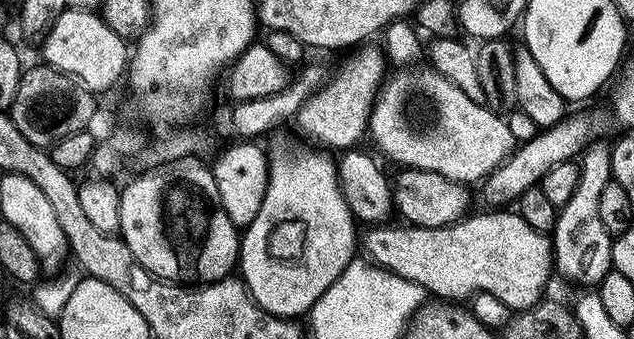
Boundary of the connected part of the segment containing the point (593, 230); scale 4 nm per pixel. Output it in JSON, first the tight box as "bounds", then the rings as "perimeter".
{"bounds":[551,139,614,287],"perimeter":[[[599,139],[594,140],[590,145],[586,147],[586,149],[583,151],[582,155],[579,159],[579,179],[578,183],[575,185],[575,189],[570,195],[570,199],[566,201],[566,203],[558,210],[558,213],[556,214],[556,221],[554,224],[554,227],[551,231],[551,238],[552,238],[552,254],[553,254],[553,263],[556,267],[556,270],[567,277],[569,280],[575,282],[575,283],[581,283],[583,284],[583,287],[595,287],[598,286],[600,282],[603,281],[605,275],[609,272],[612,272],[613,266],[612,266],[612,247],[614,245],[614,240],[612,237],[612,234],[609,233],[608,229],[605,227],[605,225],[601,221],[601,215],[600,215],[600,201],[601,201],[601,194],[604,191],[605,187],[607,186],[608,182],[612,180],[611,176],[611,154],[612,150],[611,147],[608,147],[608,145],[603,142],[599,141]]]}

